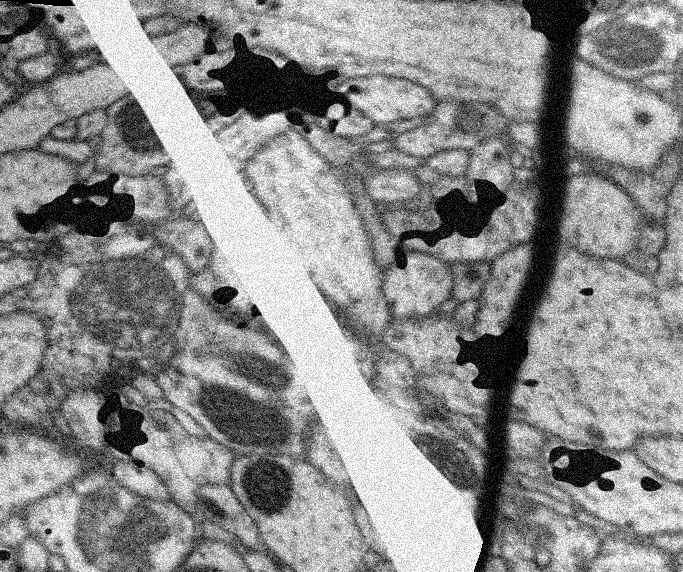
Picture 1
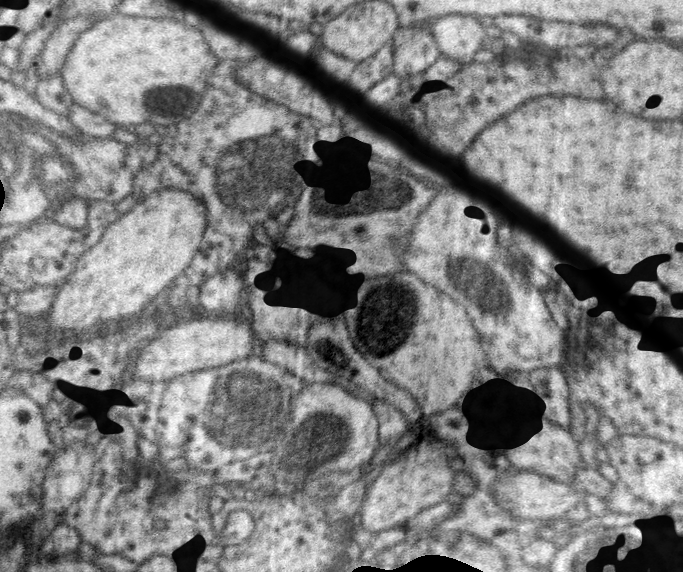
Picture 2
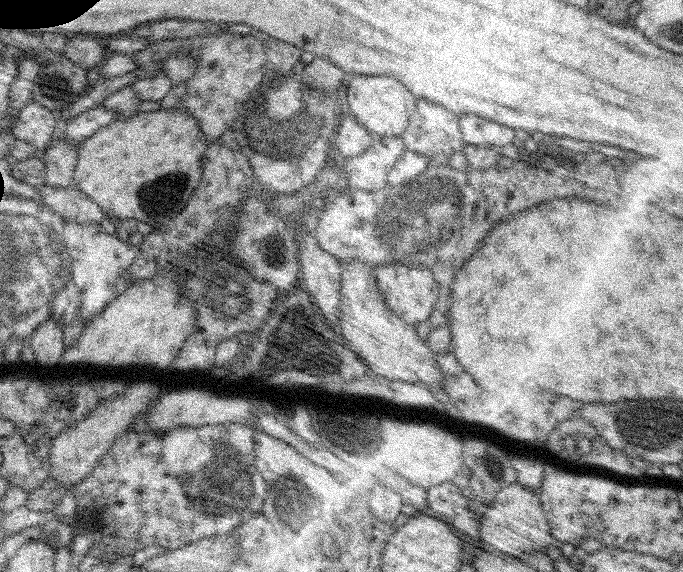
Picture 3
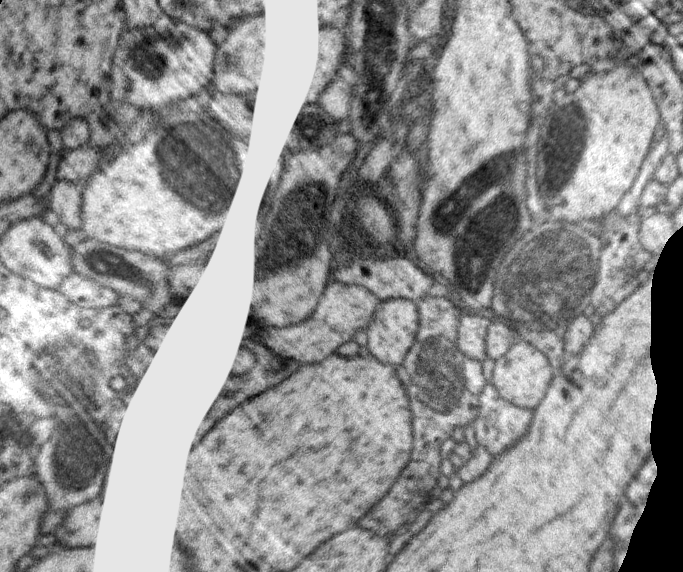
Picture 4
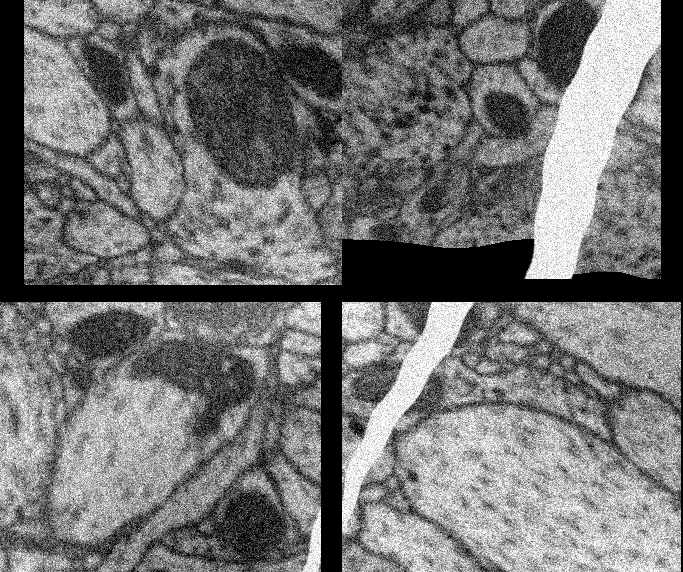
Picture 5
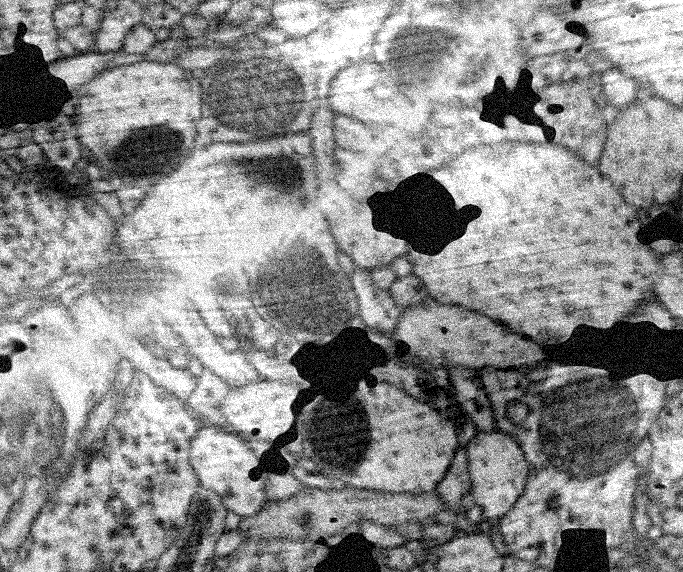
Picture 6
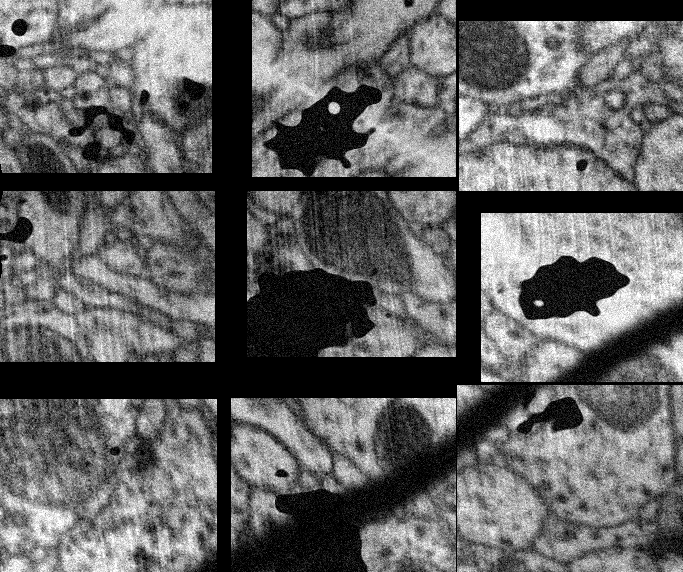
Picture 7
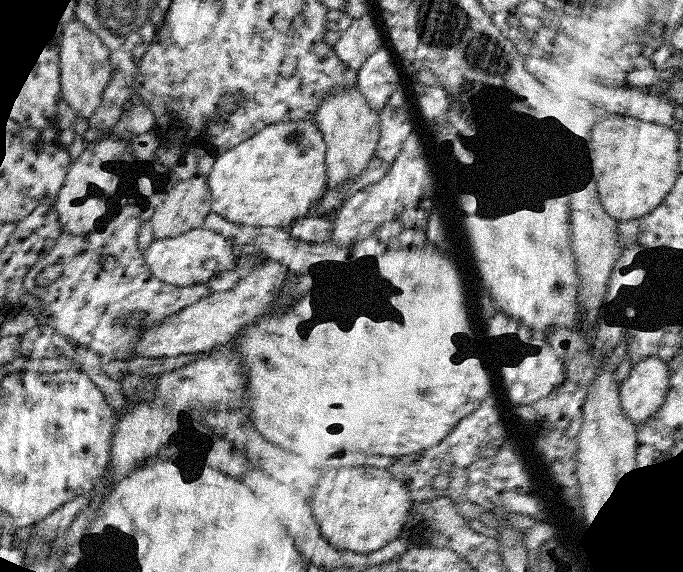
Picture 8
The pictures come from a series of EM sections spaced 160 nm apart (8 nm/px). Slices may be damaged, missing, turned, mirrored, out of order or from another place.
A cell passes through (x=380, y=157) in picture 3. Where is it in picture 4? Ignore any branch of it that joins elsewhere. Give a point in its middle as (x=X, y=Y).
(x=472, y=333)

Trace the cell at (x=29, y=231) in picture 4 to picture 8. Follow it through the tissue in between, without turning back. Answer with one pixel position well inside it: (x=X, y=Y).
(x=176, y=258)

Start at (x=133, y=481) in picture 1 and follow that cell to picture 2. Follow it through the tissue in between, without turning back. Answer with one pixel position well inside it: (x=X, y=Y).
(x=298, y=360)

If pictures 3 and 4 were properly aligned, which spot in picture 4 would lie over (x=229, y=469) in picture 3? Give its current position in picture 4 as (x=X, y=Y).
(x=196, y=14)

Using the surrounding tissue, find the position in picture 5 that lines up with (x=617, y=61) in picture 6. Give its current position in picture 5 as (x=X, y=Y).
(x=604, y=356)

